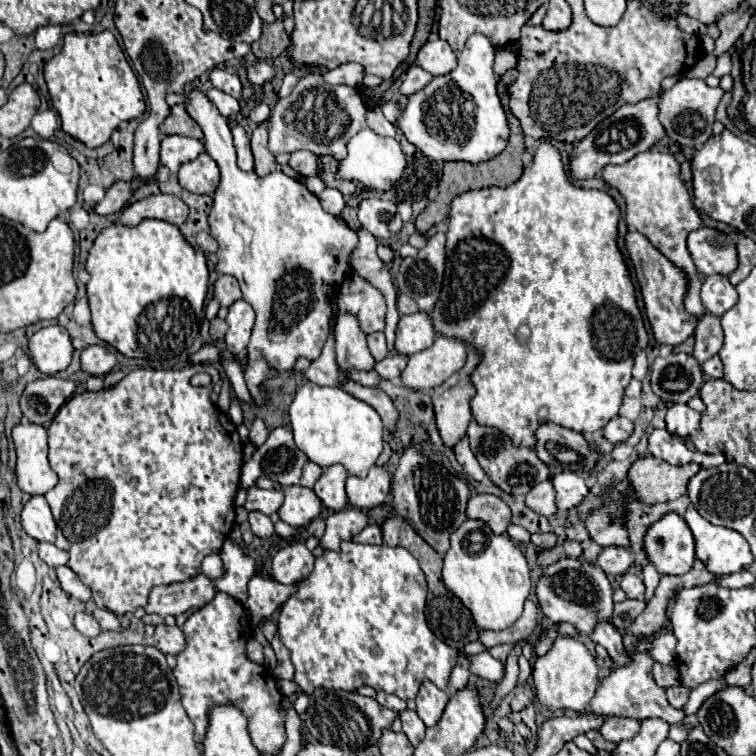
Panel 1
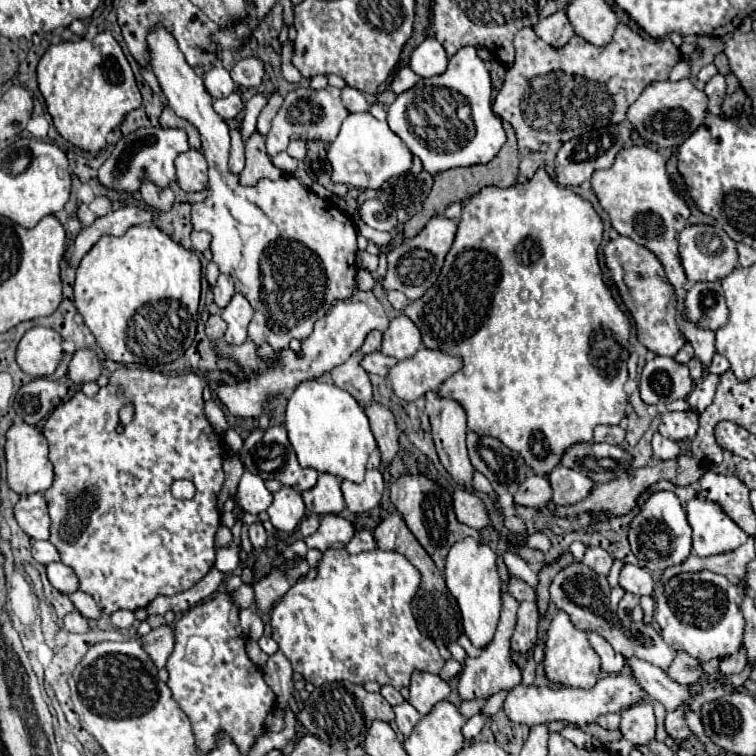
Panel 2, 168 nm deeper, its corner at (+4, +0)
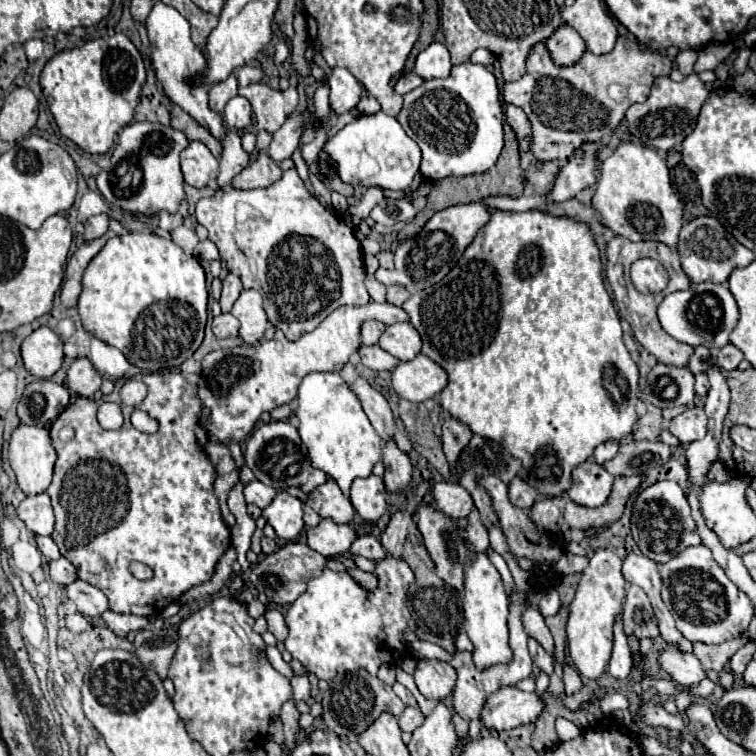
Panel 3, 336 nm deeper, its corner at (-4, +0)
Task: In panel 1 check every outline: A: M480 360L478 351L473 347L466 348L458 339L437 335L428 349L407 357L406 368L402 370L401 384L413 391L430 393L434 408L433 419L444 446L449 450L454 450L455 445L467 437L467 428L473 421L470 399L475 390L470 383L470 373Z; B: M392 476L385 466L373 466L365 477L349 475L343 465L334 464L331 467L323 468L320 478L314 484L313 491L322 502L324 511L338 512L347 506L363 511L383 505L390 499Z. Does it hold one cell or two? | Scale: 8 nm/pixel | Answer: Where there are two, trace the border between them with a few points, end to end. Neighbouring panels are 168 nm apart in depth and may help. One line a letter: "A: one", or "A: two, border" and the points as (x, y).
A: two, border (467, 348), (467, 356), (463, 365), (430, 392)
B: two, border (349, 475), (344, 483), (344, 490), (349, 505)

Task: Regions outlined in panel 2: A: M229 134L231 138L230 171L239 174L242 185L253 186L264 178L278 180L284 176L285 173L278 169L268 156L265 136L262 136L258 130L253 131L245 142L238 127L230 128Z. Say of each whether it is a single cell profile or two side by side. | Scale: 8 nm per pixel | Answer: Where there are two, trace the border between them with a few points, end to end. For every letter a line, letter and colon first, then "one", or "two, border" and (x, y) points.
A: two, border (245, 142), (244, 166), (239, 173)

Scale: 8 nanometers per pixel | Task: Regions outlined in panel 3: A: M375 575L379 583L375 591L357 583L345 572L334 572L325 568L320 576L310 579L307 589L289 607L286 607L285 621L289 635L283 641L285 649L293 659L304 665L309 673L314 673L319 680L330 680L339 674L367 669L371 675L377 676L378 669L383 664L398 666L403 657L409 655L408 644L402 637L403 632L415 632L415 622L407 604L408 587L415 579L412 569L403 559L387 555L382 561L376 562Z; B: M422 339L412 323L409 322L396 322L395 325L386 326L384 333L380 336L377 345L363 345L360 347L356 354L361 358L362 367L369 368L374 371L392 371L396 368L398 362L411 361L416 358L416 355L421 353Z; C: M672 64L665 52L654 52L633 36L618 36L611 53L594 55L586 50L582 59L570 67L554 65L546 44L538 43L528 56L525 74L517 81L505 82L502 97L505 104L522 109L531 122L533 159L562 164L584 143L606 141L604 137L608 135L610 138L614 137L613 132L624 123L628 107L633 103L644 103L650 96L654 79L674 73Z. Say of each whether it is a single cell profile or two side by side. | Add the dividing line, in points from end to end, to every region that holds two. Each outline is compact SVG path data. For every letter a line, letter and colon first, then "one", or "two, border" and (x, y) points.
A: one
B: two, border (377, 345), (388, 353), (399, 361)
C: one

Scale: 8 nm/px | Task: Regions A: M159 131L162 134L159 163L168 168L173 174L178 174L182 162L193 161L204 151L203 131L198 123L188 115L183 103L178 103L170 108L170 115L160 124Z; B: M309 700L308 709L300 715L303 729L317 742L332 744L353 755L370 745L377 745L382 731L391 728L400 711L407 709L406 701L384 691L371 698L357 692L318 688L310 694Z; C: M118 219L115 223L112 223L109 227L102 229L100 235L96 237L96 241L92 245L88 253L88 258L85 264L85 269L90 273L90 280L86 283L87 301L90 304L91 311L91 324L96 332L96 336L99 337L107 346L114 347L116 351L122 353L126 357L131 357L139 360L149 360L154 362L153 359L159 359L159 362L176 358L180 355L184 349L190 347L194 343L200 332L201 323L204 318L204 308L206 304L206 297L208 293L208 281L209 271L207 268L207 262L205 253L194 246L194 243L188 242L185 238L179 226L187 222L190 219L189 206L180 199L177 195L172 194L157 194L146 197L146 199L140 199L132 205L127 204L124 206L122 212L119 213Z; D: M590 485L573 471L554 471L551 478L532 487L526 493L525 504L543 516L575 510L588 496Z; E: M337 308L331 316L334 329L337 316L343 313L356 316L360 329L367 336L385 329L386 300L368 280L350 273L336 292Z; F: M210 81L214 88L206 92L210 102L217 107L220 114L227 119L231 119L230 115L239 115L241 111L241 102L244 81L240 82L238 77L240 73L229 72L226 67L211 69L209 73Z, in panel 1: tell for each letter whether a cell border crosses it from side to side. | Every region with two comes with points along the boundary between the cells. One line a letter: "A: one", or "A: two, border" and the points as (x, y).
A: two, border (162, 135), (185, 134), (194, 136), (202, 141)
B: two, border (375, 700), (393, 710), (397, 715)
C: two, border (115, 222), (133, 226), (144, 218), (158, 218), (178, 226)
D: two, border (551, 478), (550, 482), (555, 491), (554, 501), (558, 512)
E: one
F: two, border (214, 88), (231, 94), (238, 100)

